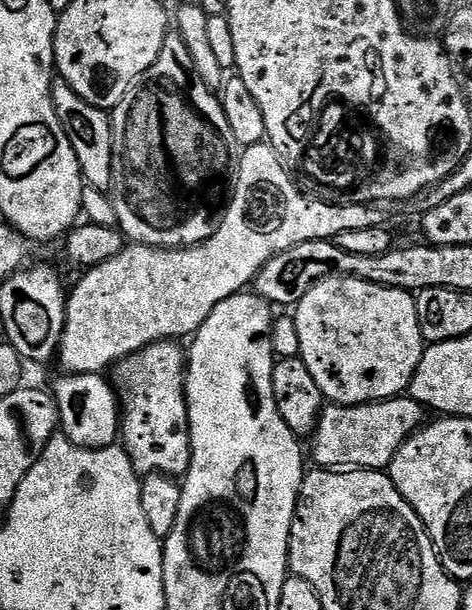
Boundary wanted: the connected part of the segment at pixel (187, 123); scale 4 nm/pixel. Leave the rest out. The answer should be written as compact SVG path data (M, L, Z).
M170 32L166 36L163 47L159 51L159 59L155 63L151 63L149 70L129 88L127 95L123 95L121 102L111 110L111 120L113 122L111 200L120 232L130 242L152 245L154 249L187 249L191 245L204 245L205 241L211 239L211 235L217 232L217 227L221 224L227 204L227 194L231 189L231 166L235 161L235 153L232 153L234 150L231 148L227 115L223 115L223 107L218 94L210 89L207 83L203 83L203 79L199 79L199 71L195 71L195 63L191 63L191 54L187 51L187 43L183 43L183 39L177 32Z

